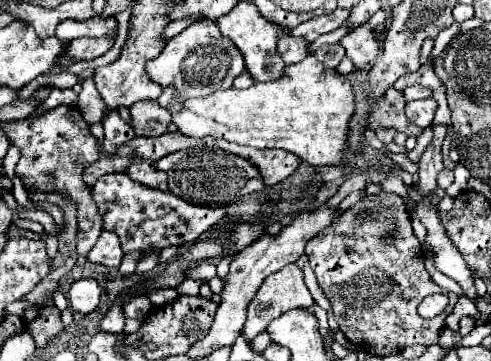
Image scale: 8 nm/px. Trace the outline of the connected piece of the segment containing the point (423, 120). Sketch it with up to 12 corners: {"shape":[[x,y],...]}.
{"shape":[[419,99],[405,105],[411,123],[431,125],[437,101]]}

